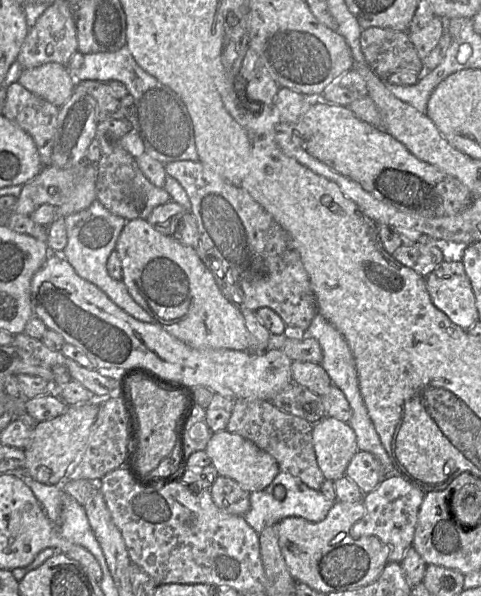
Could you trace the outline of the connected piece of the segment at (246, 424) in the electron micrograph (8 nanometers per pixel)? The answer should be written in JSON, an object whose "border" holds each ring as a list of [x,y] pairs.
{"border":[[[237,400],[233,402],[226,431],[250,440],[277,461],[280,471],[298,477],[311,489],[319,490],[325,477],[316,460],[312,437],[313,424],[278,409],[271,401]]]}

